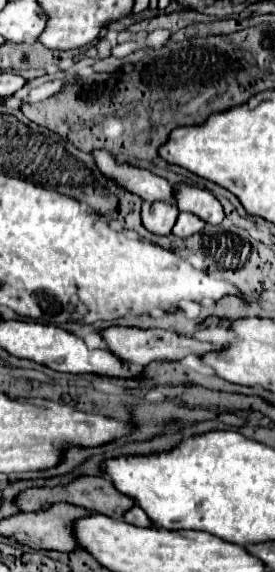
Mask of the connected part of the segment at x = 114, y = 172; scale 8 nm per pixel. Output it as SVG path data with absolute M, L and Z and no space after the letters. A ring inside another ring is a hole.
M93 150L93 158L99 172L107 180L113 180L119 188L139 196L141 200L147 200L147 202L173 200L171 184L165 178L155 176L145 168L137 168L127 162L117 162L117 158L105 150Z

